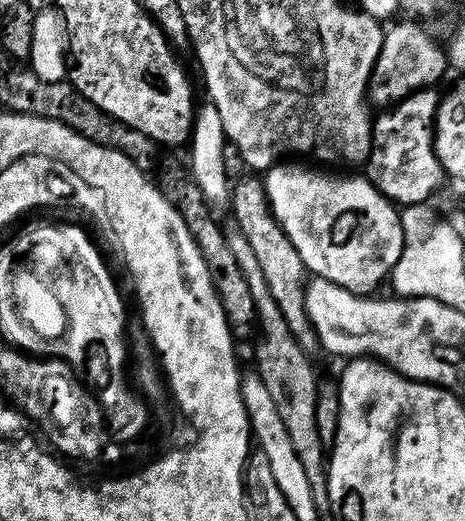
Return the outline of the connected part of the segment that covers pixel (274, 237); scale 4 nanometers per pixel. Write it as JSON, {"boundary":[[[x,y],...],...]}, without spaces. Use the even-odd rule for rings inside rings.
{"boundary":[[[245,177],[238,184],[236,182],[231,189],[230,206],[237,221],[236,226],[252,246],[253,253],[260,262],[261,273],[264,274],[266,284],[269,285],[269,291],[277,301],[278,308],[281,309],[282,316],[285,317],[295,340],[304,351],[314,352],[313,349],[318,348],[318,339],[304,309],[307,270],[297,249],[271,213],[264,182],[255,177]]]}

